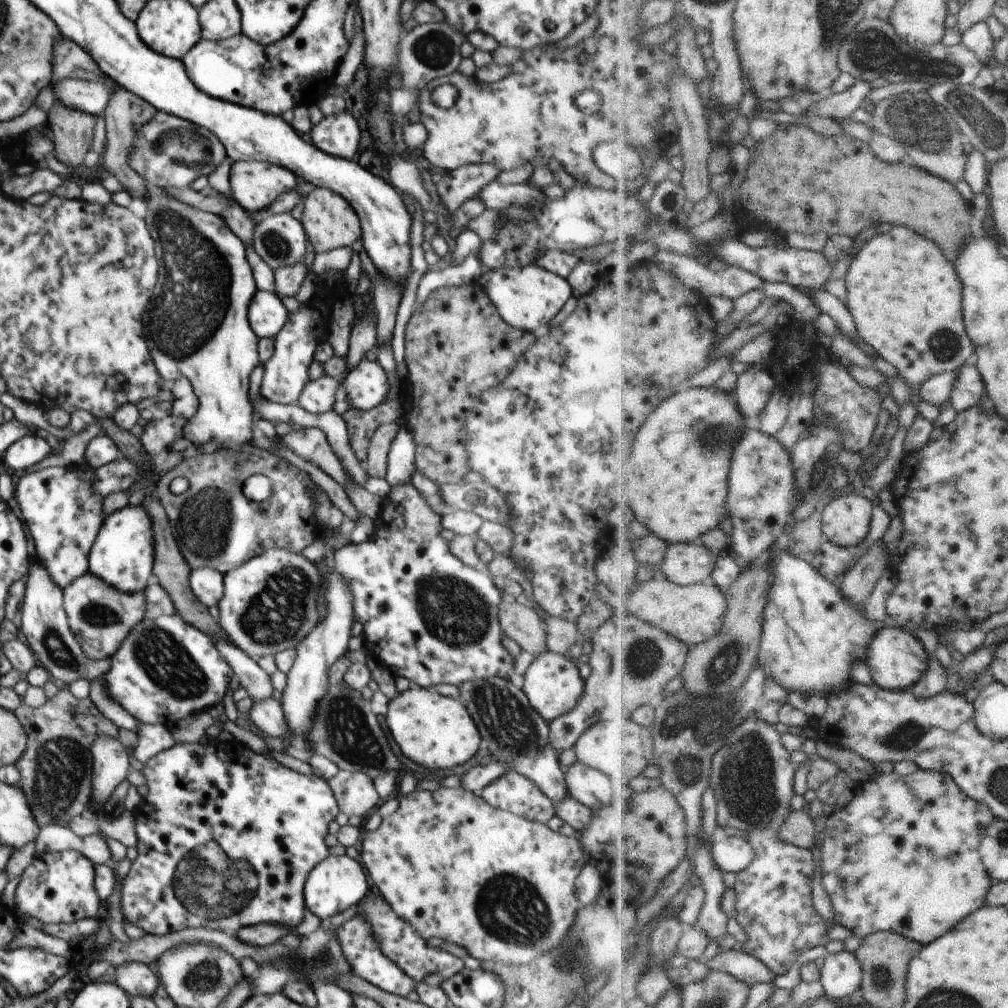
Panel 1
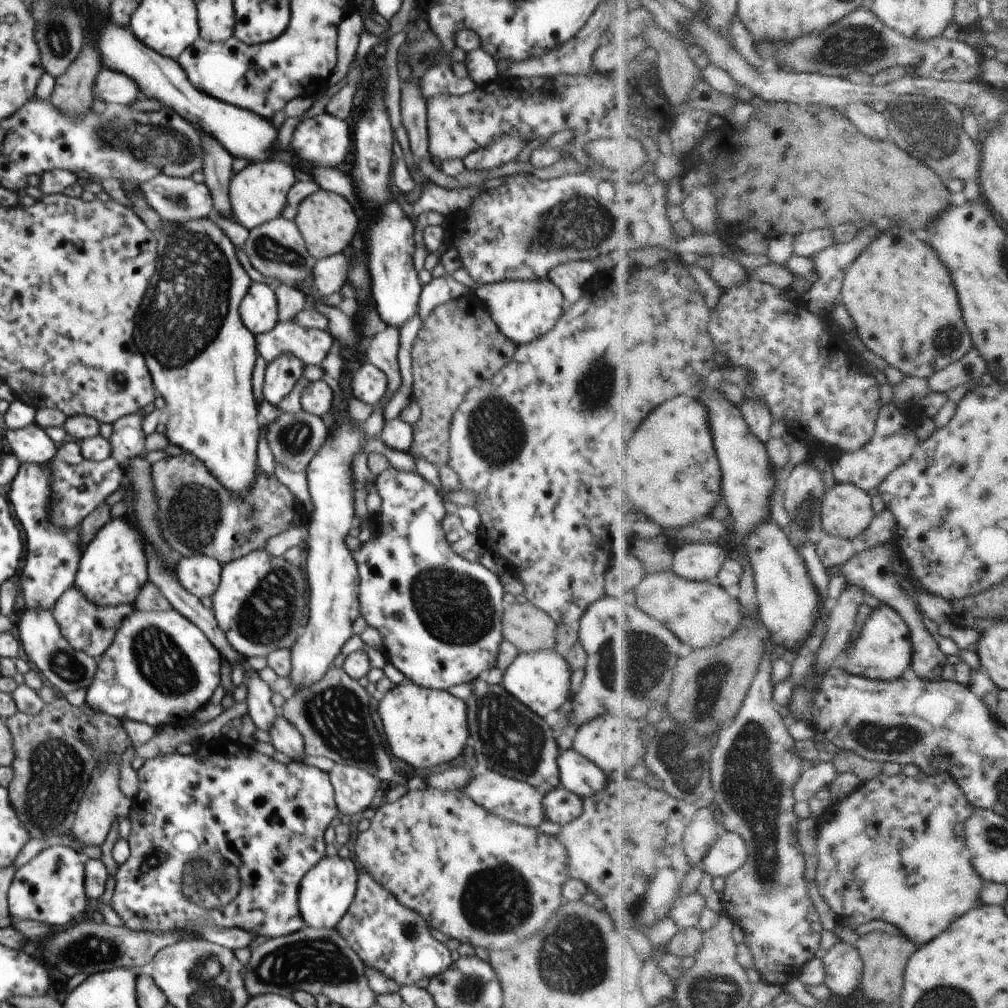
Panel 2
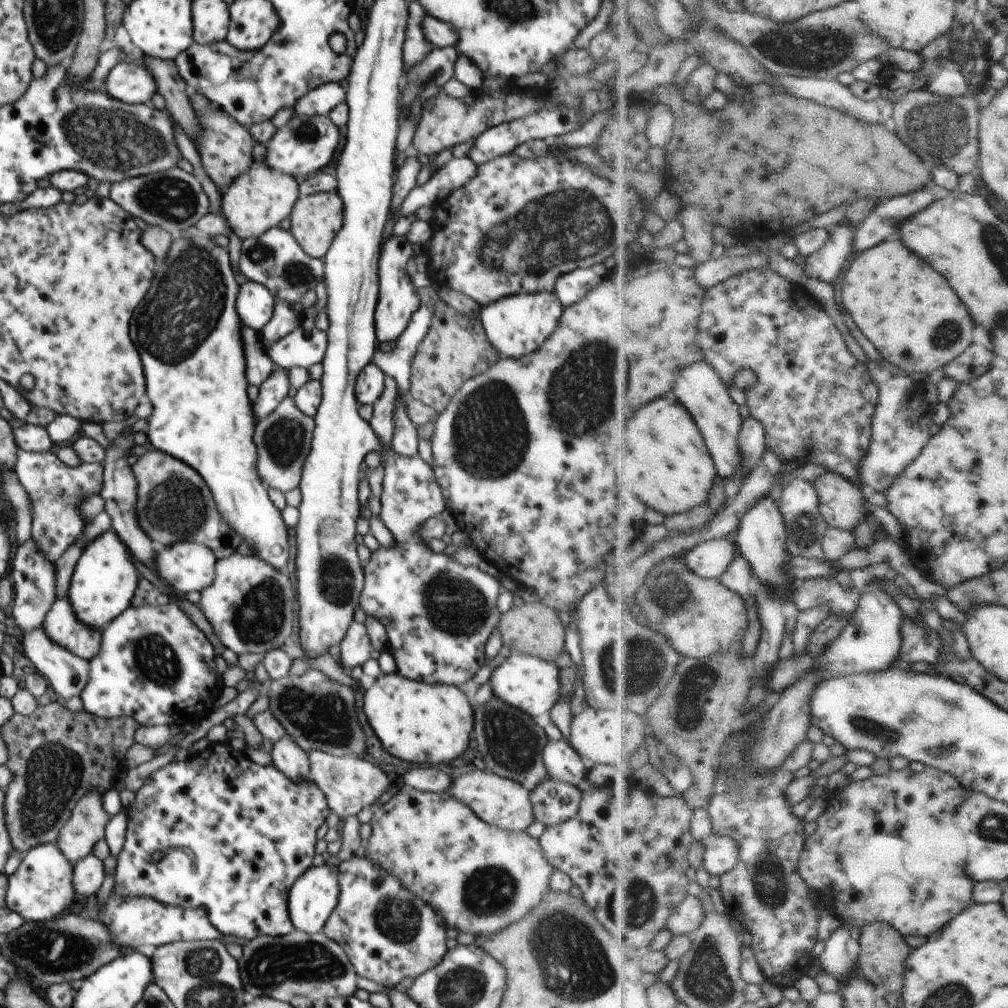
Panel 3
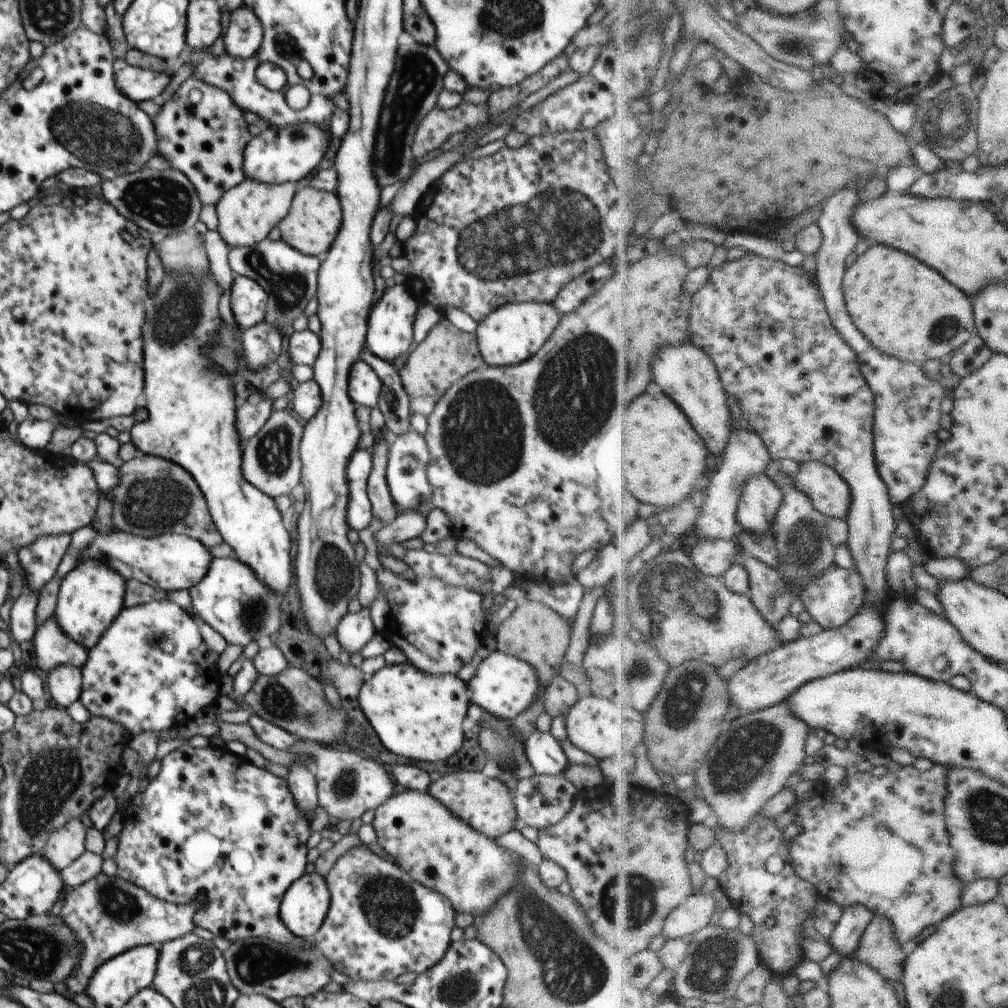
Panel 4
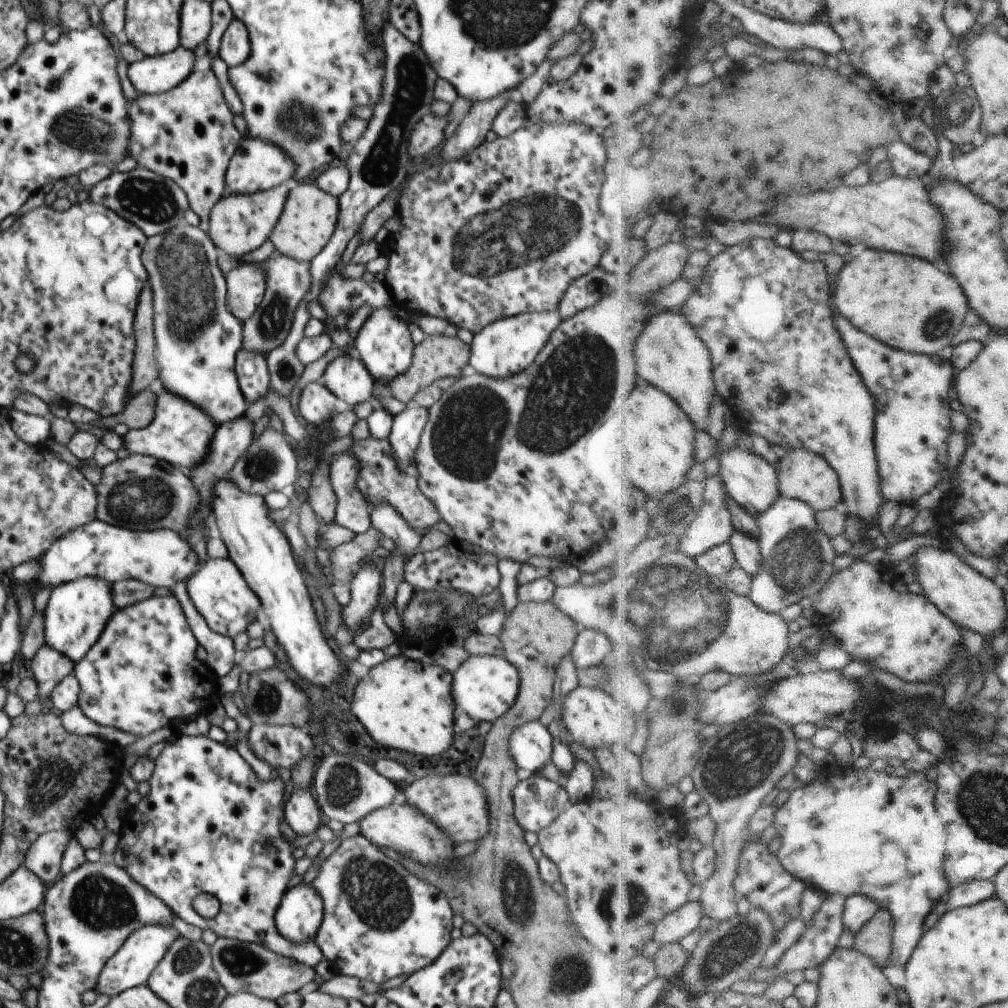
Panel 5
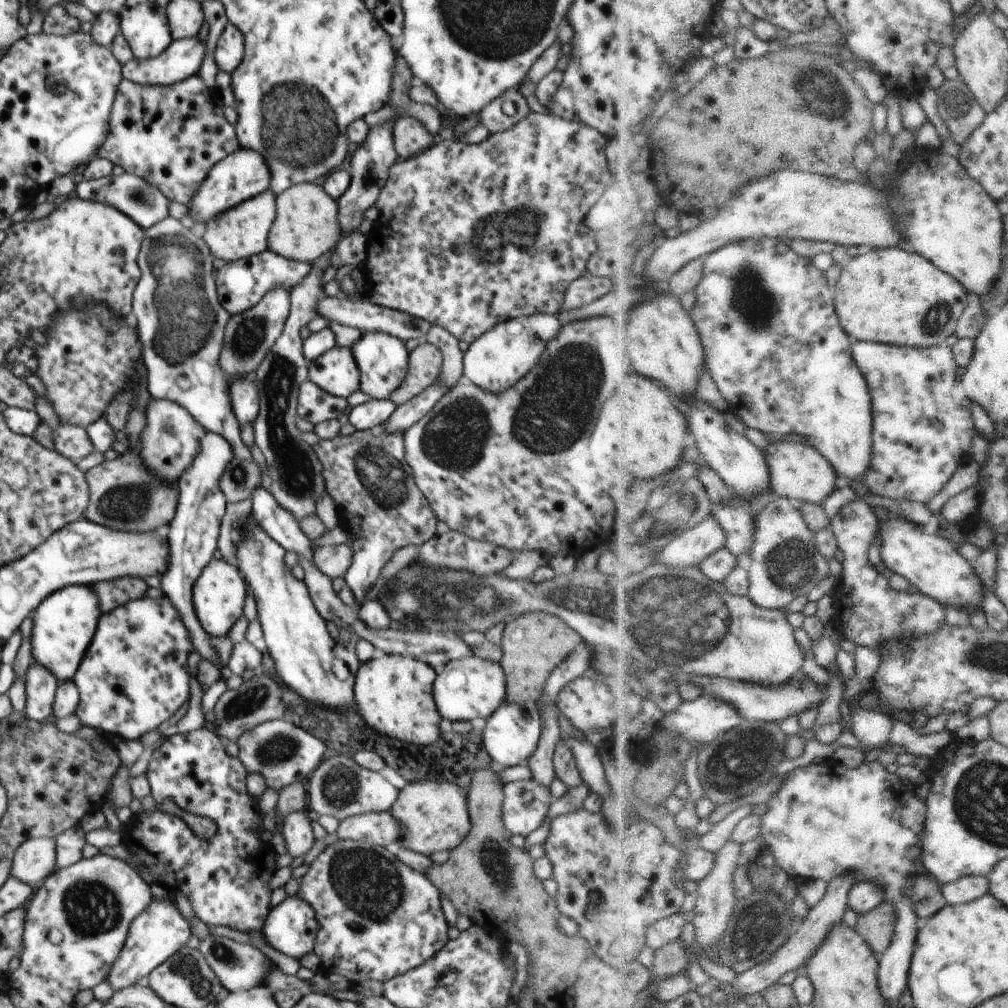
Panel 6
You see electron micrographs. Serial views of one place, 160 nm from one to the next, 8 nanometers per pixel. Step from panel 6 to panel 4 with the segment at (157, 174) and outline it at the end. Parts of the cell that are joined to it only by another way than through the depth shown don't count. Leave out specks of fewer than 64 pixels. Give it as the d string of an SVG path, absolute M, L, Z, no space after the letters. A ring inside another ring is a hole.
M193 75L180 84L174 96L160 107L160 111L152 119L154 134L156 134L156 155L165 157L172 170L182 172L188 181L192 182L202 206L216 205L228 190L245 180L242 156L244 156L246 144L252 140L253 136L248 130L242 111L236 107L226 90L214 84L208 84ZM208 230L204 235L206 254L210 264L210 272L217 284L226 292L232 287L235 274L228 263L230 248L221 238L218 231Z

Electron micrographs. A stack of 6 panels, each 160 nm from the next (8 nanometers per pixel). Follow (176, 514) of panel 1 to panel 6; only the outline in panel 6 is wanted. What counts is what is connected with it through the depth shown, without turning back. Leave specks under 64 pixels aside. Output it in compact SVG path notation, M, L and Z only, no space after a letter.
M128 450L114 460L104 460L85 473L85 477L89 484L89 505L83 516L92 522L112 530L152 532L174 518L179 489L162 484L141 462L138 451Z

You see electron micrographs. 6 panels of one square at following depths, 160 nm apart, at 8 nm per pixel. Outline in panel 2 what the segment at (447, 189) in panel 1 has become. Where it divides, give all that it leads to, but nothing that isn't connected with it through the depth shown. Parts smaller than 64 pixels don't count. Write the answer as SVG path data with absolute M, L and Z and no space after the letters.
M514 133L494 138L486 148L478 149L463 158L466 170L498 168L498 166L514 160L527 143Z

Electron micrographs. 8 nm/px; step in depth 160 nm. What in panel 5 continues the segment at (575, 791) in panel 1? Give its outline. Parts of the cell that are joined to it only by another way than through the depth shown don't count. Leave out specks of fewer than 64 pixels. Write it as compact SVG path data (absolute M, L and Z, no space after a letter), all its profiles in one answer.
M532 721L513 730L509 754L520 768L536 773L551 760L551 735L540 721Z

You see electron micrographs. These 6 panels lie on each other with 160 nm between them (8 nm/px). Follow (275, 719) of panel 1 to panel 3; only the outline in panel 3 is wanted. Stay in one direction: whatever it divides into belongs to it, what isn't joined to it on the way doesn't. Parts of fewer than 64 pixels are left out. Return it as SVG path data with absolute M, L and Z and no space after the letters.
M285 735L272 748L273 765L294 782L310 780L310 762L306 752L289 735Z

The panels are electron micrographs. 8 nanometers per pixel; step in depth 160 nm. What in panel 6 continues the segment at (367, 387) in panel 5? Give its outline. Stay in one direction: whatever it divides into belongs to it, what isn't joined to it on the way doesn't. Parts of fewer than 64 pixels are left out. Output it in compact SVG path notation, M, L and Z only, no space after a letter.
M335 346L308 364L309 380L322 390L345 399L360 391L360 371L351 347Z

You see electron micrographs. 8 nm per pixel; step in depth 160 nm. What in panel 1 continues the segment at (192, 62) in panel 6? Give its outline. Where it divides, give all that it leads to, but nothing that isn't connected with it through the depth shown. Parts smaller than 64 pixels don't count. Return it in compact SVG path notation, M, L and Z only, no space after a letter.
M62 79L53 84L56 103L89 115L102 115L116 82L90 82L84 79Z

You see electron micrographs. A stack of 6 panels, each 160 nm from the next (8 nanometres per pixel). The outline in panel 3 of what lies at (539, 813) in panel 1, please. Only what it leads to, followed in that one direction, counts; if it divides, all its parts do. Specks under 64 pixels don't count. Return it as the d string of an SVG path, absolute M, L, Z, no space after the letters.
M474 770L454 776L448 792L464 804L467 804L479 819L489 825L494 825L509 831L526 831L535 821L529 790L520 786L515 780L498 776L495 772Z

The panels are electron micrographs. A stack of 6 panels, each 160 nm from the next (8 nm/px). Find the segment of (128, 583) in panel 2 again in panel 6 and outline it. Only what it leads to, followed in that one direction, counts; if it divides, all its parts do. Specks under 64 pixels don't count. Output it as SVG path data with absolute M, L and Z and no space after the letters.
M68 585L53 592L32 612L33 660L45 666L59 682L72 680L92 642L101 614L98 595L88 585Z

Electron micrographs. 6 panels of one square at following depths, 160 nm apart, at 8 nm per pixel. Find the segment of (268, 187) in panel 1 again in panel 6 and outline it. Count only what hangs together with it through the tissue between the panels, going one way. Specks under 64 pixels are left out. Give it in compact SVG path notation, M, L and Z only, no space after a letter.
M272 189L265 190L255 197L249 198L223 214L216 215L206 223L203 239L215 258L226 262L247 259L260 254L269 248L268 236L277 218L277 196Z

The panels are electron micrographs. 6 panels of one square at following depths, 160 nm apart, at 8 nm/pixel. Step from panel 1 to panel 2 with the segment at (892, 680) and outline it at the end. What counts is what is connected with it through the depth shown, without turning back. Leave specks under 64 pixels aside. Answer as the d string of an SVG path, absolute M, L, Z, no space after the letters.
M882 606L882 608L876 608L866 622L862 634L848 655L846 668L855 675L895 681L901 679L906 674L906 670L913 666L914 659L915 644L911 625L893 607Z

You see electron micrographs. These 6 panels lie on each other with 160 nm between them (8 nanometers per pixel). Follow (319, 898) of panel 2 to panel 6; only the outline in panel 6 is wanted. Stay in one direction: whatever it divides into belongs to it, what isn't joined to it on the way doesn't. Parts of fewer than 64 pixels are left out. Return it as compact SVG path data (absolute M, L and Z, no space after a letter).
M288 895L268 913L263 938L278 952L299 960L313 951L318 929L314 909L298 895Z

